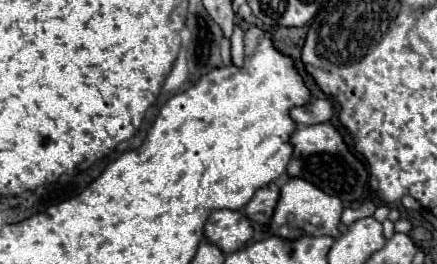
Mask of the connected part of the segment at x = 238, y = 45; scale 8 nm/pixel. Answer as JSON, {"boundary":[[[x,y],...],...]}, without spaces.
{"boundary":[[[238,26],[230,42],[232,42],[232,64],[240,68],[244,64],[244,32]]]}

